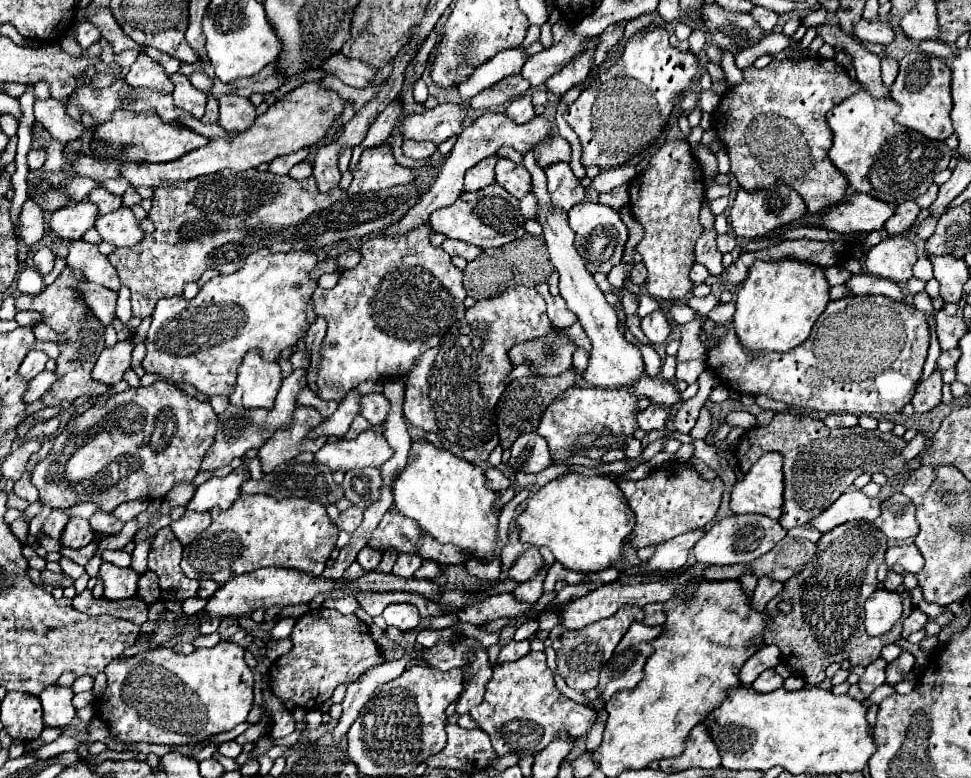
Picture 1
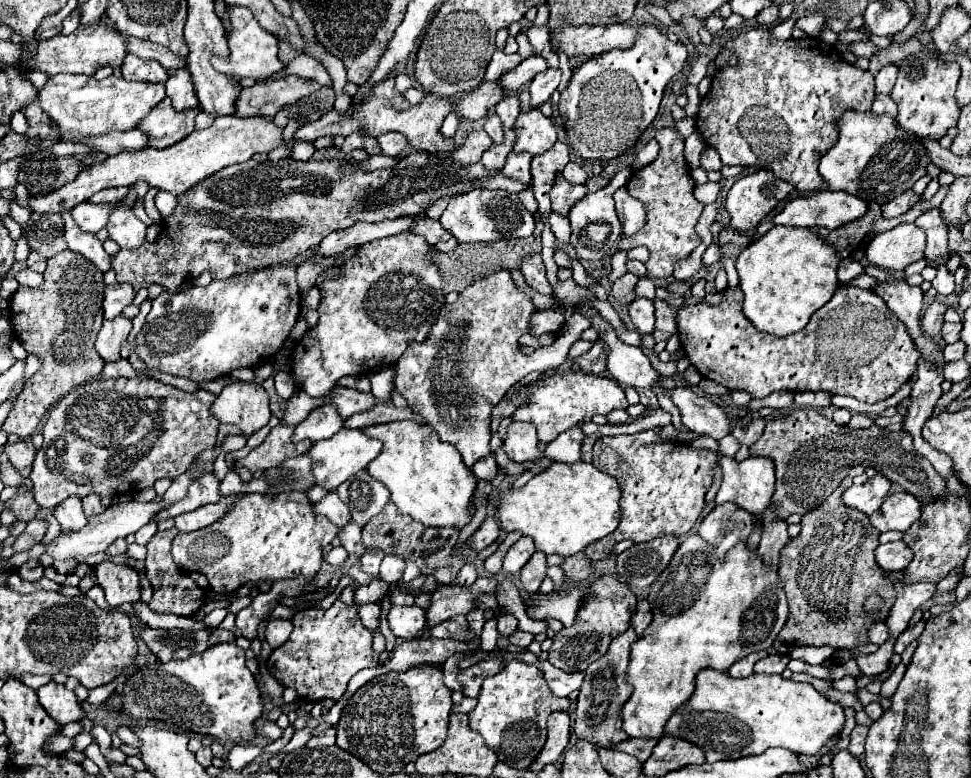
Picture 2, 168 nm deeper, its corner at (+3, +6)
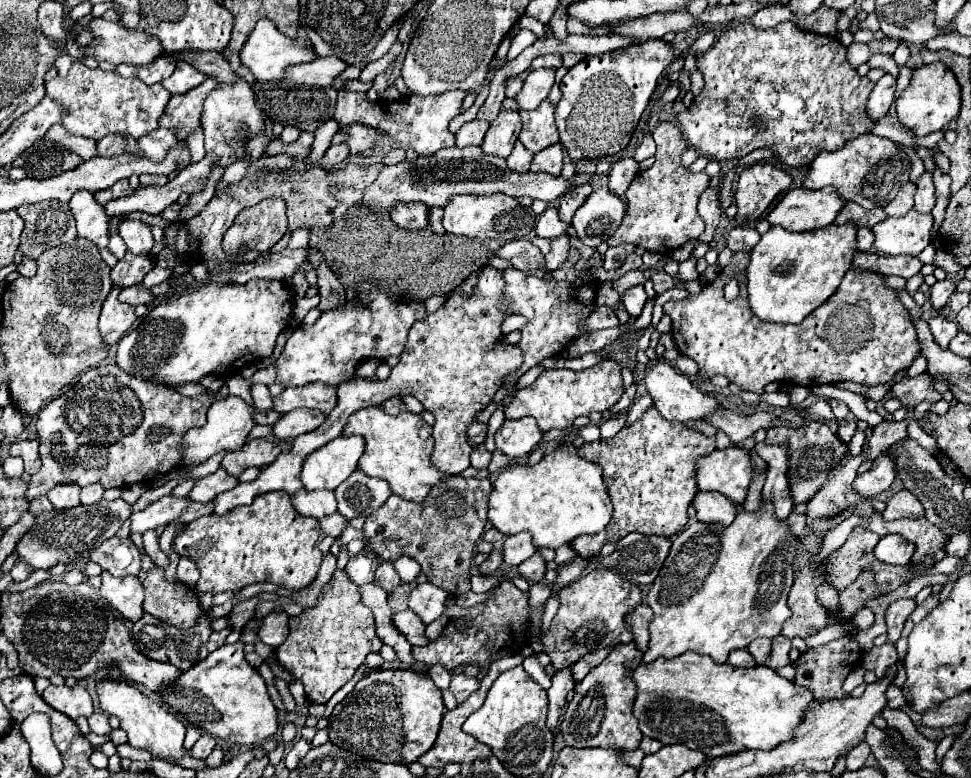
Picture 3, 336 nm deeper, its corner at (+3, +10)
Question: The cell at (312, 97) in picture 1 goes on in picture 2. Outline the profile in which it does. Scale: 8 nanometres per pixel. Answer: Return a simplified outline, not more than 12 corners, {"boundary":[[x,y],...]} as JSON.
{"boundary":[[219,116],[165,150],[121,152],[31,196],[63,212],[139,180],[181,194],[283,144],[265,116]]}

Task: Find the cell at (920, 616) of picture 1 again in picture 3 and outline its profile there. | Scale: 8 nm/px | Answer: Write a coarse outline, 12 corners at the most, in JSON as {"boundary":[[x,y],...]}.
{"boundary":[[897,600],[885,612],[889,642],[901,628],[915,610],[915,600]]}

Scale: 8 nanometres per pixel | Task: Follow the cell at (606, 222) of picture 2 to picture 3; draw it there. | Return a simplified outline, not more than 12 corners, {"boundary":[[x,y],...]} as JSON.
{"boundary":[[595,190],[571,226],[585,246],[597,248],[619,228],[625,202]]}

